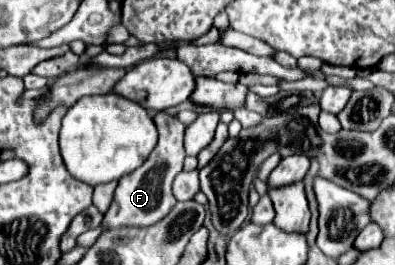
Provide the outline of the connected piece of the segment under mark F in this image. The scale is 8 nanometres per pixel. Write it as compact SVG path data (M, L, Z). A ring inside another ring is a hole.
M160 111L154 115L154 123L158 127L158 145L154 147L154 151L150 153L150 157L132 173L124 175L118 181L112 205L108 207L108 211L104 213L104 219L98 227L88 229L86 233L82 233L76 241L78 247L92 247L94 241L100 237L100 233L104 233L106 229L114 229L114 227L150 227L154 223L158 223L160 219L164 219L168 215L168 211L176 205L176 199L172 195L172 181L174 177L182 171L184 165L184 125Z

